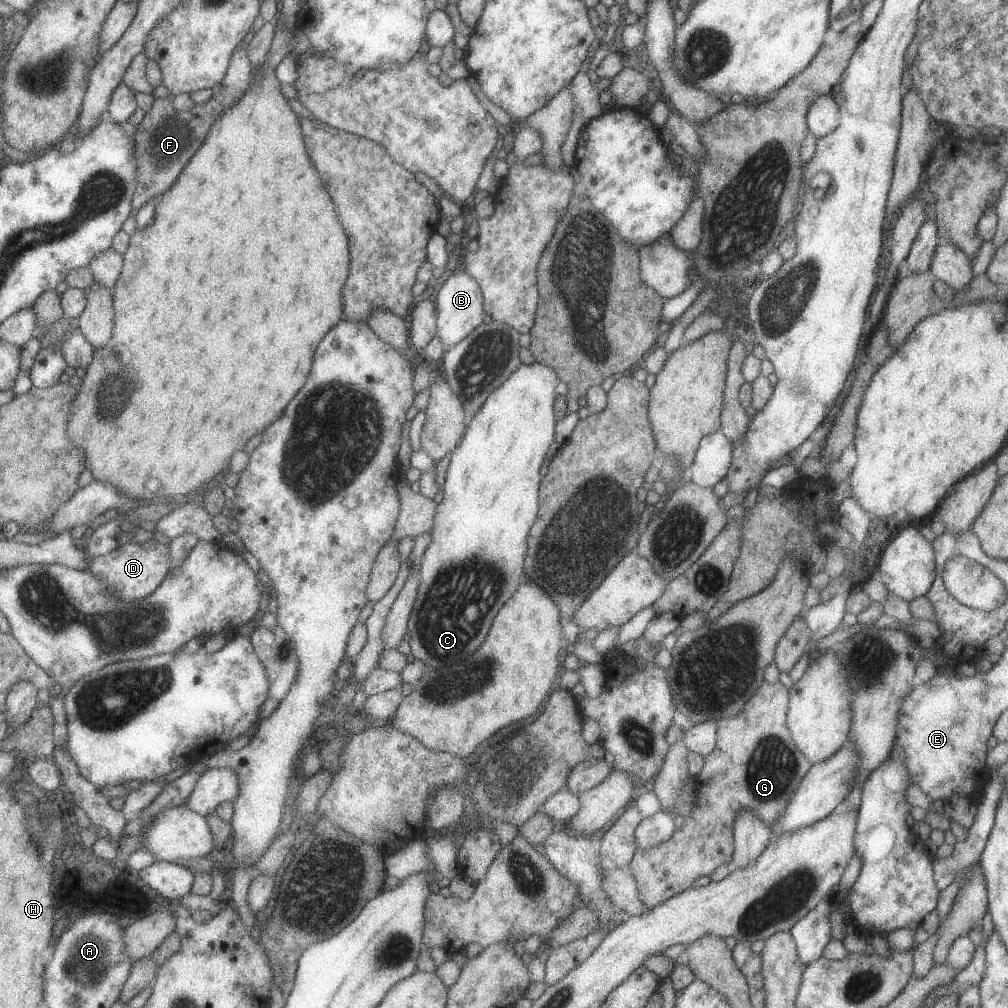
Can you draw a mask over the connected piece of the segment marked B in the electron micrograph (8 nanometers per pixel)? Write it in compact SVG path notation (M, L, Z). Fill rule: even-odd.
M466 268L455 271L437 294L438 336L449 351L466 340L486 320L485 294L481 282Z

